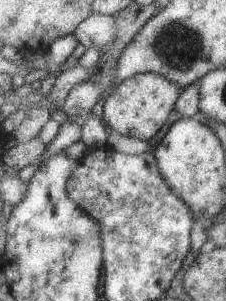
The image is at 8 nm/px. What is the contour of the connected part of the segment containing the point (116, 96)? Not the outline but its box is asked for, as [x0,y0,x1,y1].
[106,72,184,141]

